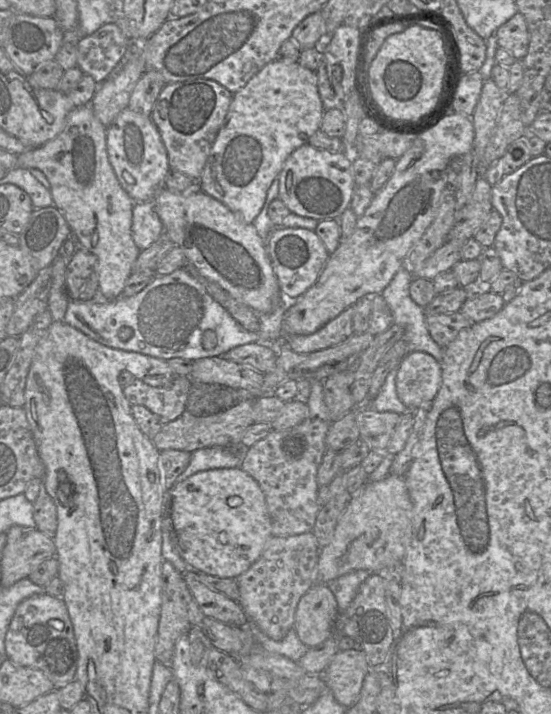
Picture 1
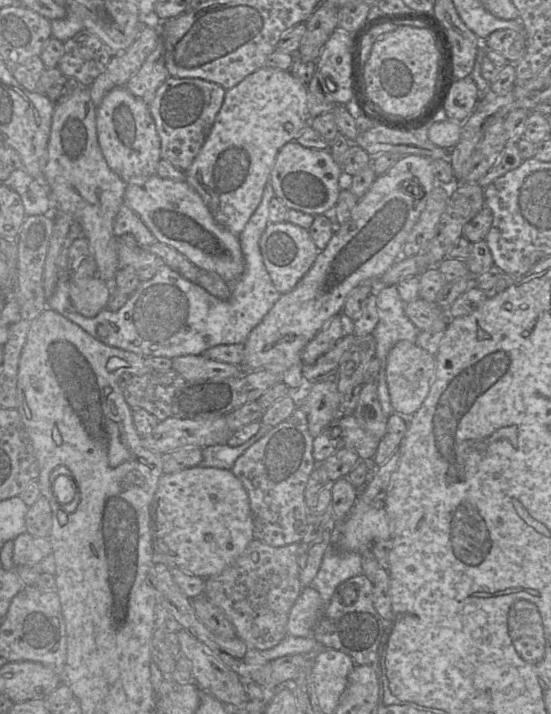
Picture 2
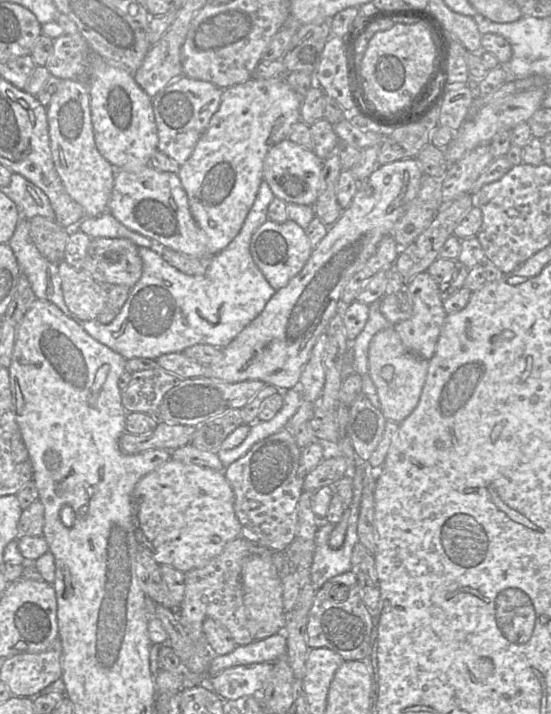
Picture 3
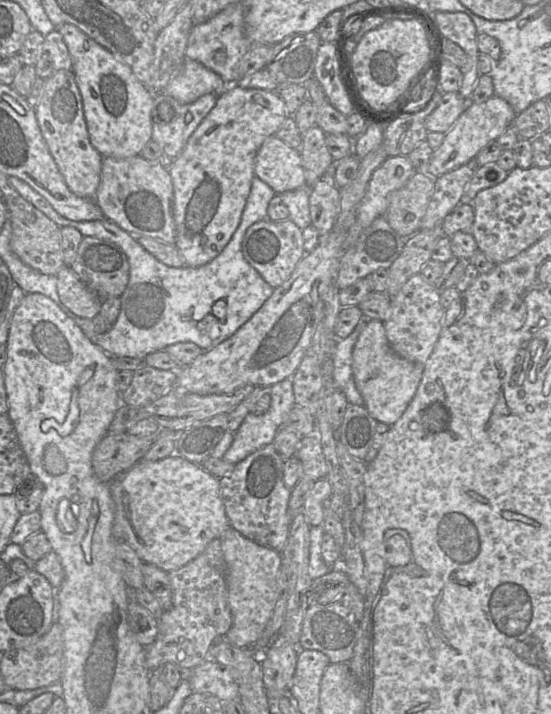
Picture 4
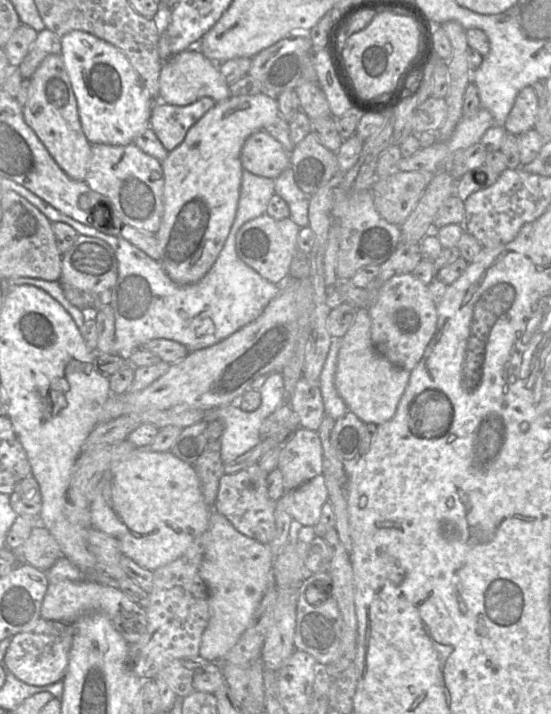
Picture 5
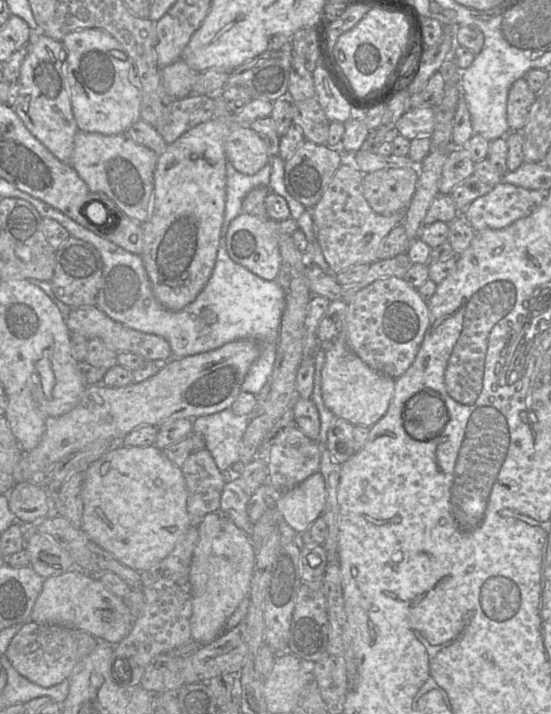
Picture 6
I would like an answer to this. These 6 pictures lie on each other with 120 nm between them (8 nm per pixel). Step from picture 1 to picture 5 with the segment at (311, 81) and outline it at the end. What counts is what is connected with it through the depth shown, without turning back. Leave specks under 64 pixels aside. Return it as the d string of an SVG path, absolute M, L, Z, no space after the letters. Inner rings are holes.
M258 93L255 95L239 95L229 96L228 98L216 102L215 105L209 109L186 133L186 136L182 143L178 145L174 150L168 153L167 158L162 161L162 169L164 173L164 192L163 192L163 214L159 230L155 233L158 245L161 249L161 260L158 261L162 264L165 272L169 278L179 285L194 284L200 281L211 269L217 260L225 241L229 235L229 232L234 223L236 212L238 208L238 202L240 197L242 172L243 167L241 163L241 149L245 140L254 132L261 130L264 126L272 121L279 115L277 98L266 93Z

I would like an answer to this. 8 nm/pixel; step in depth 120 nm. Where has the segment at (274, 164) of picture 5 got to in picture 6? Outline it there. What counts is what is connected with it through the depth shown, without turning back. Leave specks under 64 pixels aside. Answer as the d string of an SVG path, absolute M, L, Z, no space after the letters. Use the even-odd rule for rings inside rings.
M249 125L232 130L225 141L227 160L246 175L258 173L271 162L265 141Z

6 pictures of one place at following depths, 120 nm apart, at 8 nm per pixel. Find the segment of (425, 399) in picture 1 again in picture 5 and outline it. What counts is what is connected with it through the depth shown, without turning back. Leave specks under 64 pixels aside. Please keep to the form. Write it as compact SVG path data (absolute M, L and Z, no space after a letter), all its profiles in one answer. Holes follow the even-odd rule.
M367 308L357 310L353 325L341 339L335 373L335 387L349 411L365 424L383 425L395 415L409 382L410 372L380 355L371 339L371 319Z

